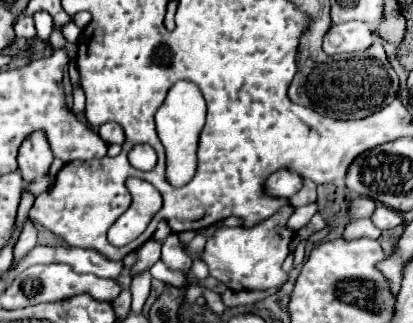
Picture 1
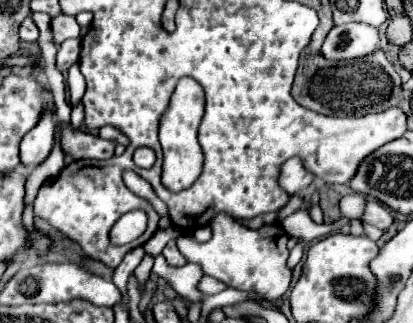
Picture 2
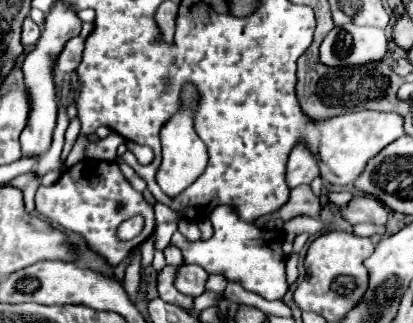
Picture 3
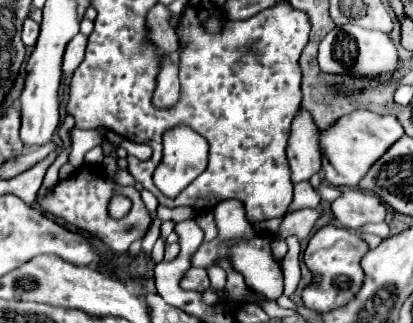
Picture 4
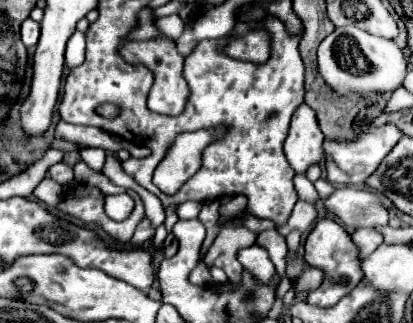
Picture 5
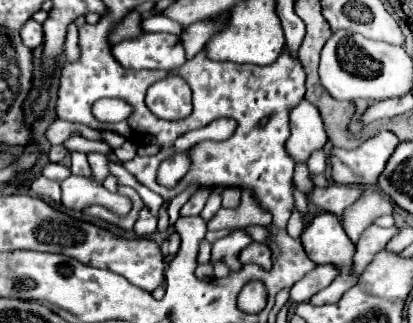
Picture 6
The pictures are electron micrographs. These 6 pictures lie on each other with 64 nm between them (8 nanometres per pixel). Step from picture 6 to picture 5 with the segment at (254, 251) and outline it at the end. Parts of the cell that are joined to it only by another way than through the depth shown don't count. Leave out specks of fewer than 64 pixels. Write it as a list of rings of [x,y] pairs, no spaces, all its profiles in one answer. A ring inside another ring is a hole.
[[[258,244],[242,248],[238,252],[238,260],[244,266],[244,270],[252,272],[262,282],[266,282],[268,278],[272,278],[276,274],[276,268],[274,268],[274,264],[272,264],[272,260],[268,256],[268,250],[258,246]]]

